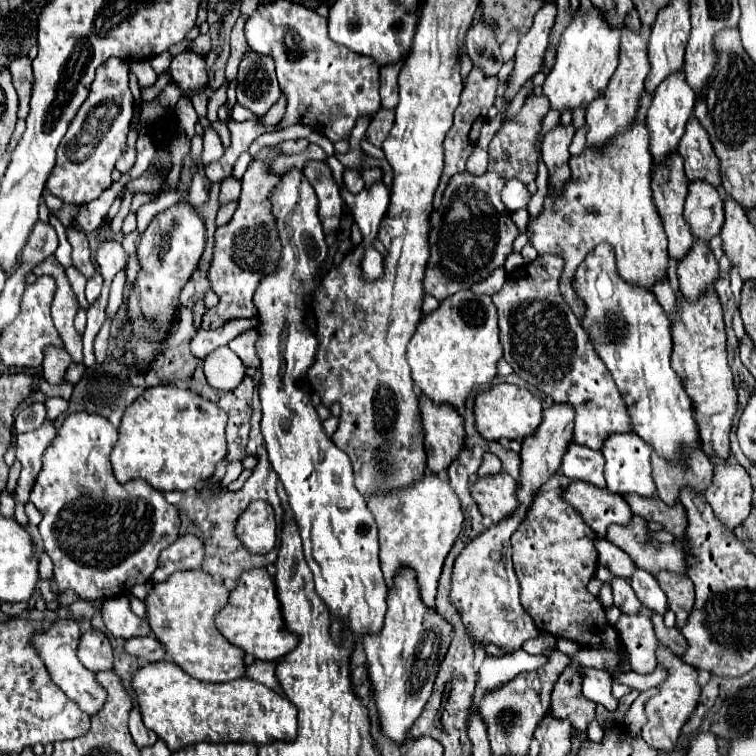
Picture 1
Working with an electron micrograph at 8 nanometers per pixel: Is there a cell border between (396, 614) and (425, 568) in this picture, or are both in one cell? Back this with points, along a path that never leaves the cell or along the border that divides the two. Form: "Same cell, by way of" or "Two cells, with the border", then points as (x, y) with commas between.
Two cells, with the border (388, 590), (393, 588), (394, 578), (402, 570), (406, 568), (413, 570), (414, 574), (416, 574), (421, 599), (432, 610)

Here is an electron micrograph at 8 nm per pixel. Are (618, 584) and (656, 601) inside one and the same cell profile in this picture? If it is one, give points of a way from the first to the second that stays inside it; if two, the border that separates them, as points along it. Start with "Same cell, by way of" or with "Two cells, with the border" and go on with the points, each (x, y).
Two cells, with the border (630, 581), (630, 586), (633, 588), (634, 594), (637, 595), (637, 597), (639, 598), (643, 611)

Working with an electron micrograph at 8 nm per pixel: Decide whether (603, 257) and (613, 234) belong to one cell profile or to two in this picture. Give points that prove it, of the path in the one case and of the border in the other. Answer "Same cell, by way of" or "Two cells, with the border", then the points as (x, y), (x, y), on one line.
Two cells, with the border (573, 283), (575, 271), (585, 260), (585, 257), (597, 245), (608, 243), (613, 248), (617, 273), (621, 276), (621, 279), (632, 285)

